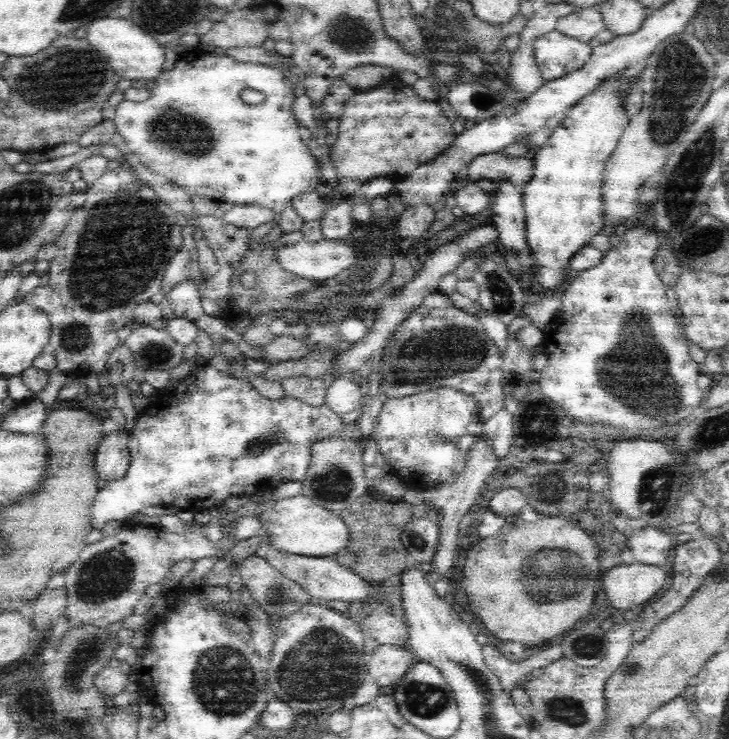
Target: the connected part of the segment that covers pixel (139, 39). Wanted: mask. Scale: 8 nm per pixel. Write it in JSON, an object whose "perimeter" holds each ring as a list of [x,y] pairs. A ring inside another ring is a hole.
{"perimeter":[[[102,18],[90,21],[85,27],[89,45],[100,53],[103,60],[109,63],[114,73],[120,78],[132,80],[145,80],[146,82],[158,80],[164,74],[164,46],[157,43],[154,37],[142,32],[136,24],[124,18]]]}

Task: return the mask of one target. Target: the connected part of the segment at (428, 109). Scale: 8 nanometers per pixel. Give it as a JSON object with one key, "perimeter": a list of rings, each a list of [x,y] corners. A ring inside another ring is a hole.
{"perimeter":[[[388,80],[374,88],[354,92],[344,102],[330,163],[336,168],[342,198],[358,192],[368,180],[390,176],[401,179],[418,166],[429,164],[451,148],[457,134],[436,102],[423,100],[412,86]]]}

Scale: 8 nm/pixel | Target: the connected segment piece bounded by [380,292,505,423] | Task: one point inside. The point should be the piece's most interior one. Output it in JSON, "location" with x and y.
{"location":[438,345]}

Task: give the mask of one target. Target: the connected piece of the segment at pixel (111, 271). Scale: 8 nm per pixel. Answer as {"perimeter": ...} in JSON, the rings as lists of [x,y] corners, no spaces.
{"perimeter":[[[109,161],[106,172],[97,178],[92,184],[87,186],[85,190],[85,201],[82,206],[76,208],[73,212],[69,223],[64,227],[62,234],[53,242],[56,248],[55,257],[49,262],[49,283],[46,287],[36,287],[32,292],[29,292],[24,298],[24,303],[28,303],[36,308],[42,309],[50,319],[50,338],[47,346],[54,354],[56,359],[56,369],[64,374],[84,378],[87,374],[95,374],[103,383],[106,370],[106,361],[111,356],[112,352],[118,346],[122,346],[122,341],[118,338],[118,330],[125,324],[132,324],[133,310],[138,303],[148,301],[152,296],[156,296],[161,290],[163,276],[165,275],[166,265],[170,258],[174,256],[178,250],[184,248],[182,241],[182,228],[184,228],[184,220],[181,214],[174,212],[168,204],[154,193],[154,189],[147,183],[140,180],[135,180],[134,173],[126,165],[117,163],[116,161]]]}

